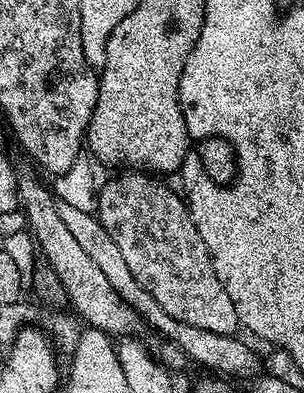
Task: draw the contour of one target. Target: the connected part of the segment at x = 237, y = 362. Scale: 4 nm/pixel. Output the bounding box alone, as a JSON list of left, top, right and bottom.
[59,202,261,376]

